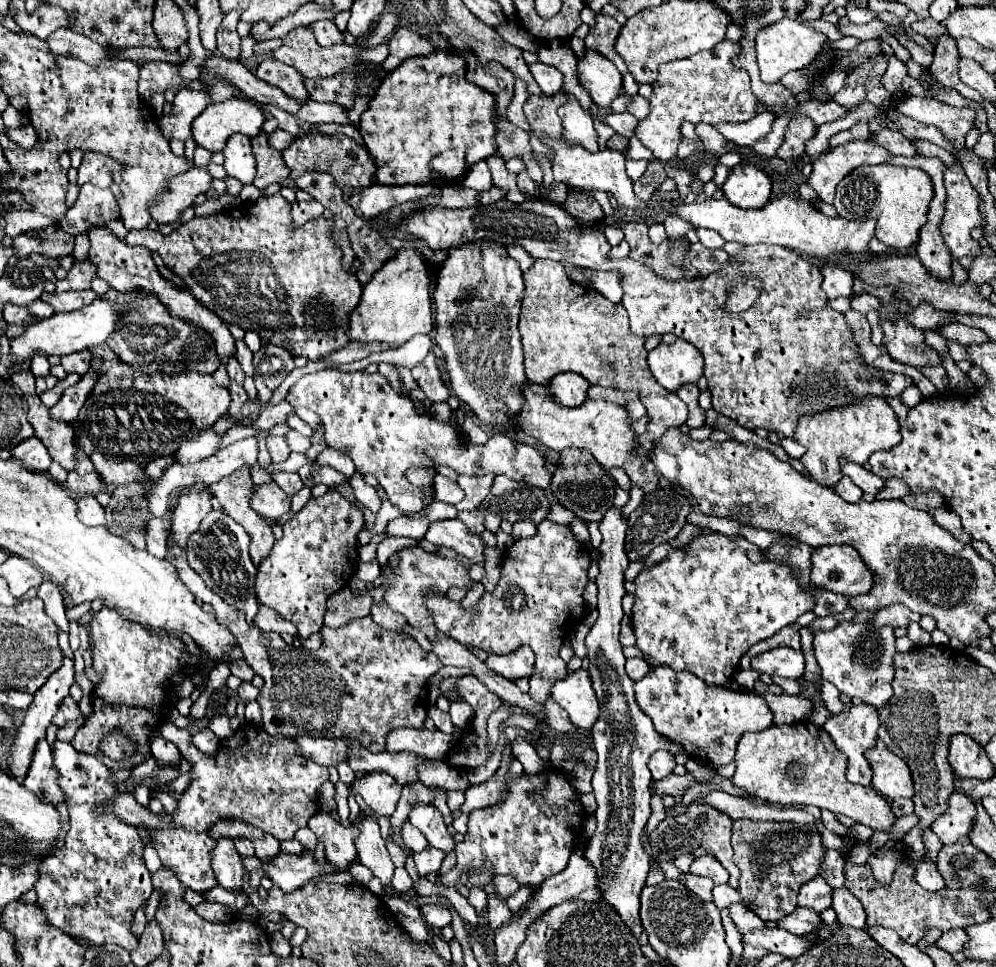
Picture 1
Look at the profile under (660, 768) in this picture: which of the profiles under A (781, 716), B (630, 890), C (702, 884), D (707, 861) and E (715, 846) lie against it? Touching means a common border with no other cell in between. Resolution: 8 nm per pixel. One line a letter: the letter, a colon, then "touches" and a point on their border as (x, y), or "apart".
A: apart
B: touches (649, 758)
C: apart
D: apart
E: apart

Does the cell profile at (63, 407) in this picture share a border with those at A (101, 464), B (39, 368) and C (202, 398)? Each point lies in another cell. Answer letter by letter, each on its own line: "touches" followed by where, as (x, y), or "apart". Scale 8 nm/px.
A: apart
B: apart
C: touches (91, 390)

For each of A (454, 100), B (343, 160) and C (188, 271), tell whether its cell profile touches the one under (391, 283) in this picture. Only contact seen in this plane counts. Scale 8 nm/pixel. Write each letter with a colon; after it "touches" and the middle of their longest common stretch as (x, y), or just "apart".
A: apart
B: apart
C: touches (350, 313)

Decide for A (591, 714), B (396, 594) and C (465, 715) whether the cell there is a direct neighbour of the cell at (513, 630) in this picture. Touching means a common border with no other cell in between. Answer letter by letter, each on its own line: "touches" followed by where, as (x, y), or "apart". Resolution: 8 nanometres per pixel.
A: touches (556, 681)
B: touches (430, 609)
C: apart

